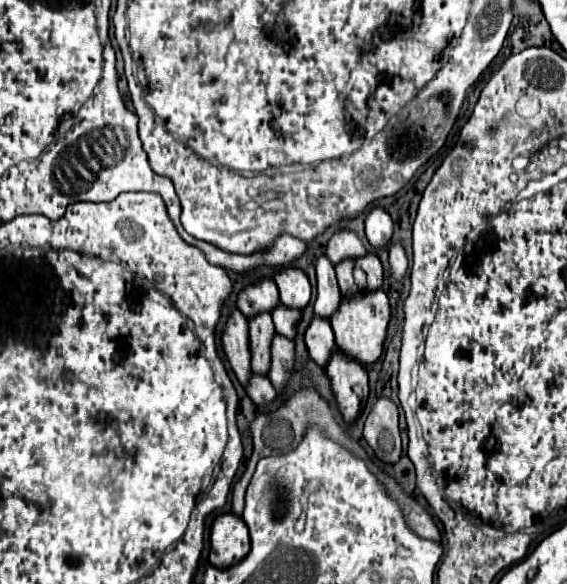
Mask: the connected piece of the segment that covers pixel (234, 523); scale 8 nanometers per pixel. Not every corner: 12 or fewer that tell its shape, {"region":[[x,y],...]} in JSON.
{"region":[[233,512],[211,522],[209,562],[219,568],[249,552],[249,530]]}

